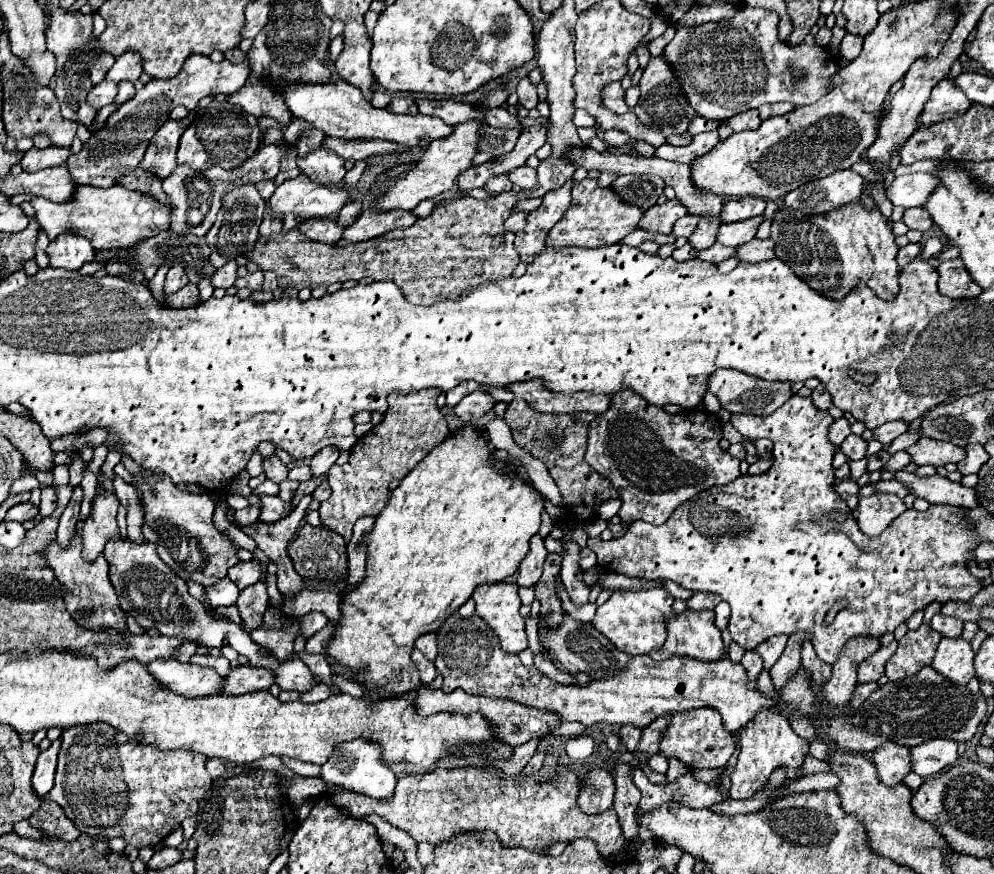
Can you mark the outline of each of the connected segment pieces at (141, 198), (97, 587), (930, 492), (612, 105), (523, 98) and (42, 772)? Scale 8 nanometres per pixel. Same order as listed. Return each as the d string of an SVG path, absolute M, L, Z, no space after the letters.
M120 184L112 188L78 186L74 198L64 204L50 202L46 198L34 198L32 206L36 210L36 220L46 230L50 240L56 240L66 230L74 230L86 236L94 250L126 250L140 244L140 240L152 238L164 230L164 206L152 200L148 194L126 190Z
M74 534L68 548L60 548L56 542L52 542L46 548L46 560L48 560L50 568L56 574L56 580L64 588L64 604L66 604L70 616L84 628L92 628L92 630L116 628L120 632L128 632L126 614L124 614L124 610L120 610L116 590L108 580L108 562L106 562L106 558L98 556L96 562L84 562L80 552L82 552L80 534Z
M896 472L896 480L912 488L912 494L918 498L928 500L930 504L950 504L950 506L960 506L960 508L978 508L976 500L976 490L966 488L958 482L952 482L948 478L942 478L938 474L930 478L918 478L916 474L910 472Z
M612 82L612 84L608 84L604 88L604 92L602 92L602 104L608 110L616 112L616 114L624 114L624 112L630 110L626 106L626 102L624 102L624 90L622 90L622 84L620 82Z
M526 76L526 78L522 78L522 80L518 82L518 88L516 88L516 92L518 92L520 104L522 104L524 108L528 108L528 110L530 110L530 108L536 108L536 106L538 106L536 84L532 84L528 76Z
M60 740L52 742L52 746L46 752L40 752L34 776L32 776L32 790L42 798L52 790L52 780L56 772L56 756L60 750Z

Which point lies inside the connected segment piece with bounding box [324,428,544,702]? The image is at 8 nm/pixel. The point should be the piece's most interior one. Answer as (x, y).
(454, 523)

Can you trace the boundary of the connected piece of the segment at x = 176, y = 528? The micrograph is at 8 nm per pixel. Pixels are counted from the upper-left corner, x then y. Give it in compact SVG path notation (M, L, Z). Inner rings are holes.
M136 476L142 492L144 492L144 538L152 544L156 544L156 550L160 558L182 578L182 580L194 580L202 586L210 584L212 578L220 580L226 576L226 572L240 562L238 558L238 546L220 532L214 522L214 502L208 494L190 494L184 490L178 490L168 478L162 476Z

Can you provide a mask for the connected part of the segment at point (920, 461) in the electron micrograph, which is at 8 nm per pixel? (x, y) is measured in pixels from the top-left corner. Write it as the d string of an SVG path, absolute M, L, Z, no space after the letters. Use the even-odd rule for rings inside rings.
M920 438L914 446L908 446L906 452L910 454L912 462L916 466L924 466L924 464L932 464L932 466L946 466L948 462L960 462L966 452L964 448L950 444L950 442L938 442L932 438Z

